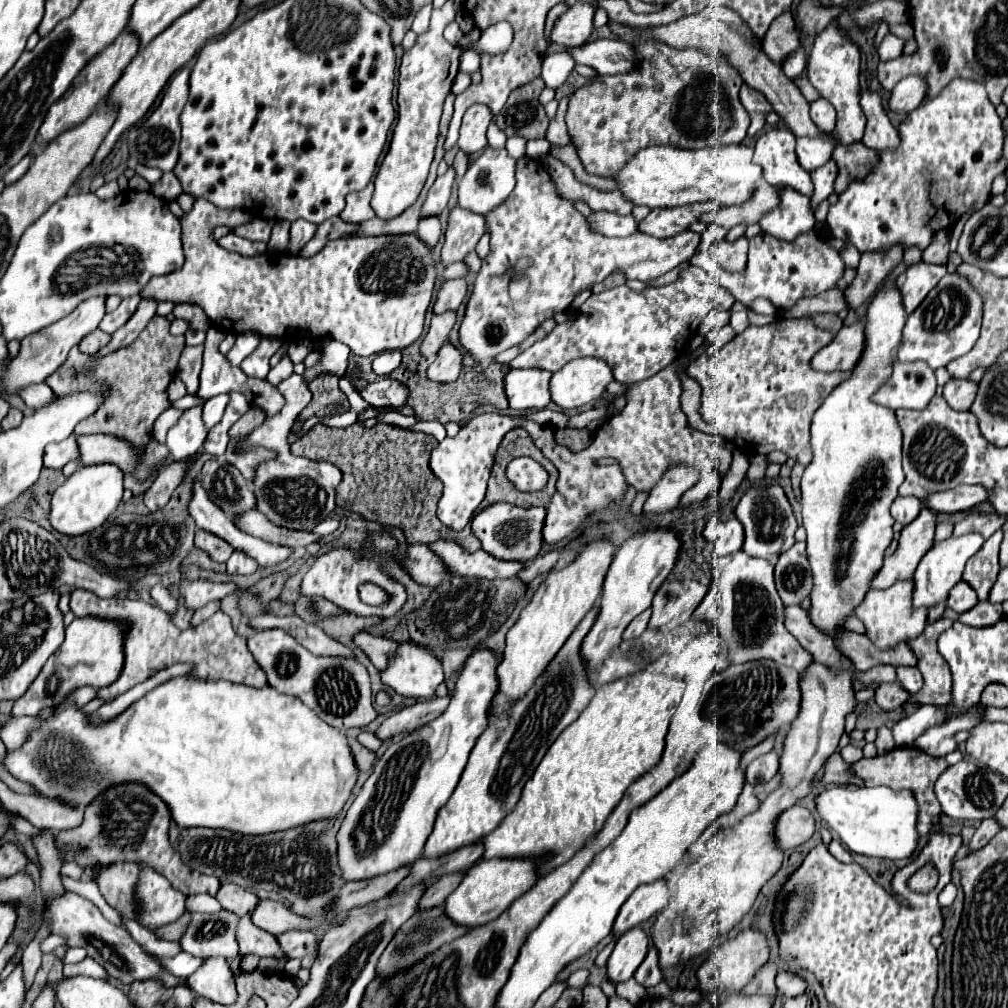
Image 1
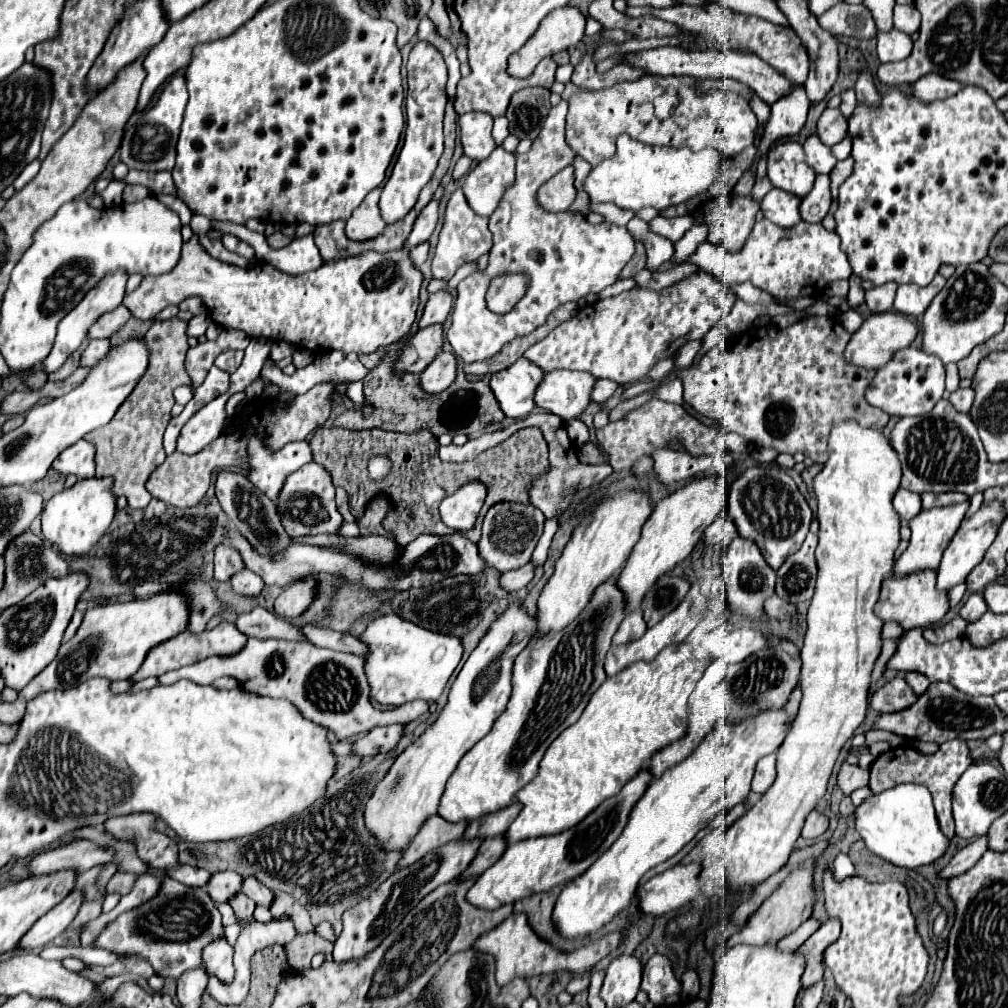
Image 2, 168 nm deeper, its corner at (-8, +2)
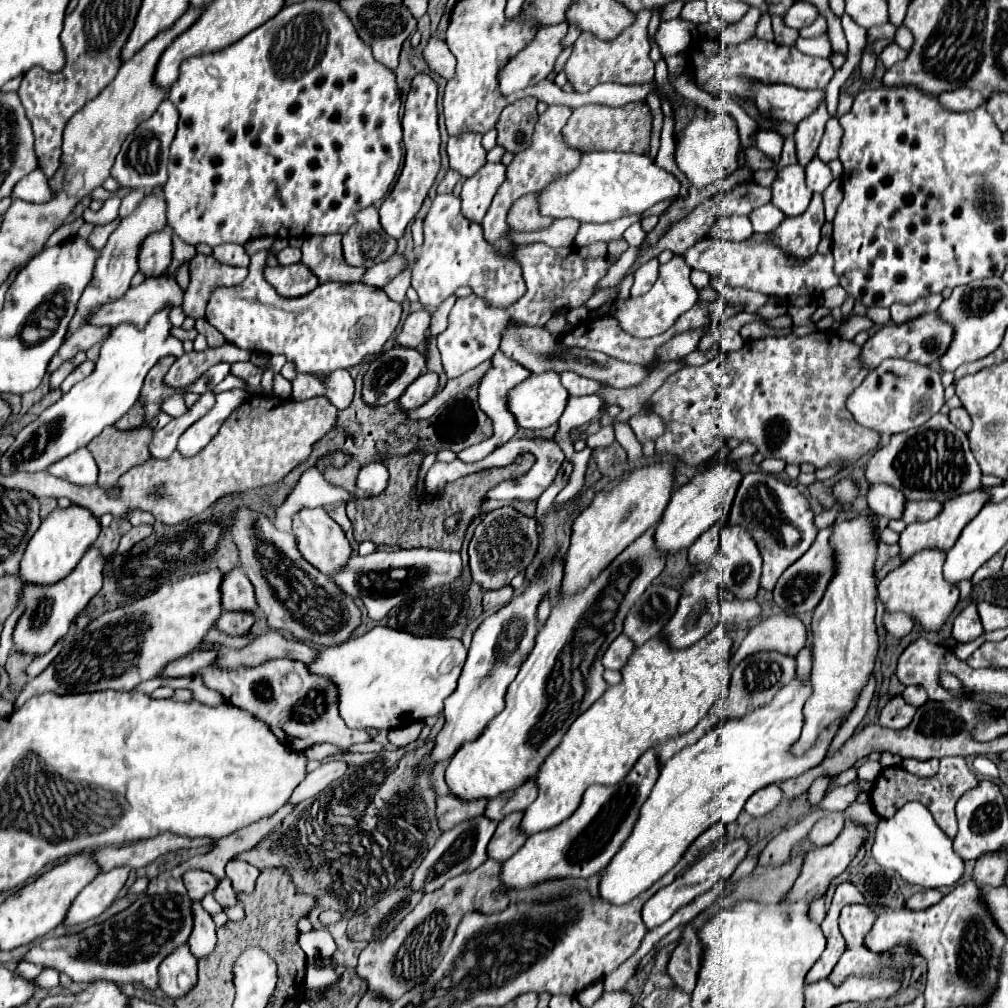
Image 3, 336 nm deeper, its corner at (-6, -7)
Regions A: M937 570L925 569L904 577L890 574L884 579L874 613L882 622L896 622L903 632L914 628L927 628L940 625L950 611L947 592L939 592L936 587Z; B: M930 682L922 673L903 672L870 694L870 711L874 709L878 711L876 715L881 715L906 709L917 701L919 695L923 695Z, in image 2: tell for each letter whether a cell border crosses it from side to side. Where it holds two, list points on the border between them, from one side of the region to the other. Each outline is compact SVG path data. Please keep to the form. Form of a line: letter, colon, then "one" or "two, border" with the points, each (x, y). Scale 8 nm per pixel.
A: one
B: two, border (901, 674), (908, 685), (917, 696)

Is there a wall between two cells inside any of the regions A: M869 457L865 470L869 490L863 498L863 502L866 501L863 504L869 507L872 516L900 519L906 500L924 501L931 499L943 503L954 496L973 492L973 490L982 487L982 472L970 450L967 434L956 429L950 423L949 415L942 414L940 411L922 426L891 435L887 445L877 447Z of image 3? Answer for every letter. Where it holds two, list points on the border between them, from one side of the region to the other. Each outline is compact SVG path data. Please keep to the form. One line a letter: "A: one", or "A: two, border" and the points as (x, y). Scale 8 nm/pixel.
A: two, border (869, 485), (876, 482), (890, 483), (907, 499)

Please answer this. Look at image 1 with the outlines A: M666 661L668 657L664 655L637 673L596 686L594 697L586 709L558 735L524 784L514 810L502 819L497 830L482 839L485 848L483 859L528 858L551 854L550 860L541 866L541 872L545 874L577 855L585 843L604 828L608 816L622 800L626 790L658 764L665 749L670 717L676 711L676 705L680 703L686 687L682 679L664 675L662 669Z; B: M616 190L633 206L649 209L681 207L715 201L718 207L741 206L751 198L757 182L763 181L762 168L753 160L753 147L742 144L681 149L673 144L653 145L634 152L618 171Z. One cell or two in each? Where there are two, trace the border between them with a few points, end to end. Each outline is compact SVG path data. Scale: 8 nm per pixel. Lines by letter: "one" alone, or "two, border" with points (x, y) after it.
A: one
B: one

